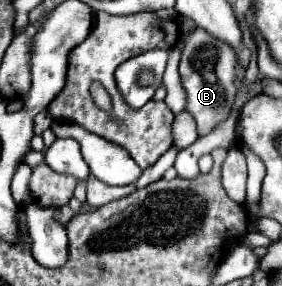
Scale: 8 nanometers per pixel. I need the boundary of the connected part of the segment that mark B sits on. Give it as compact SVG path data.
M194 28L182 38L182 58L180 58L180 84L186 92L186 112L196 120L198 136L206 136L214 126L226 120L232 112L236 98L236 52L230 44L212 38L206 30Z

